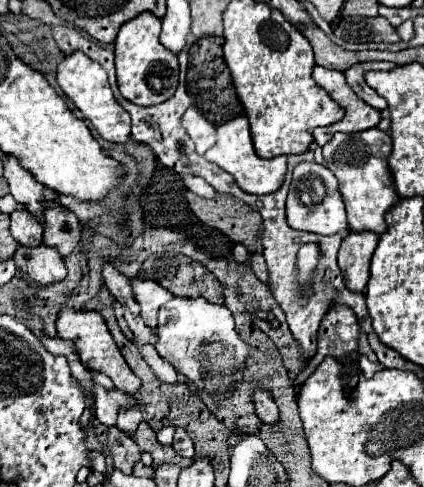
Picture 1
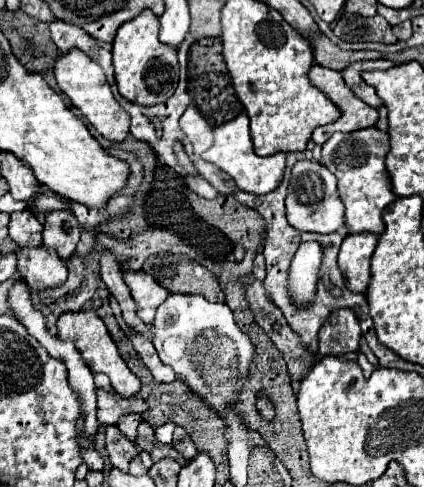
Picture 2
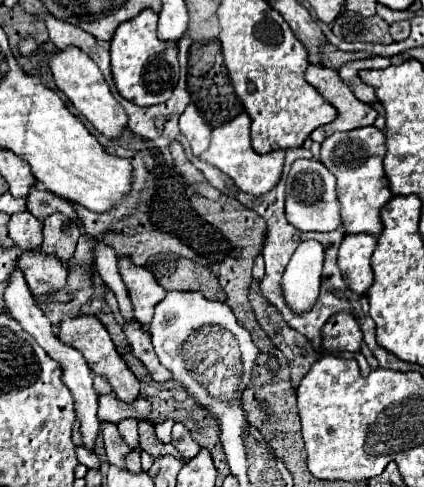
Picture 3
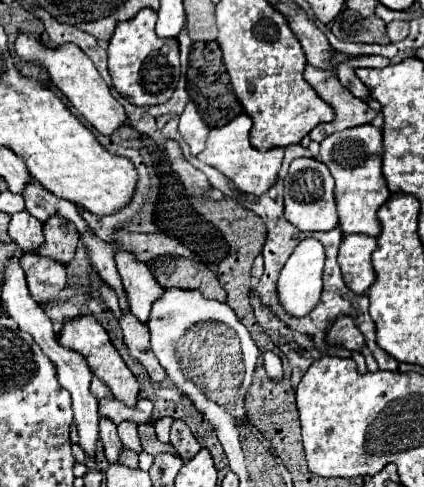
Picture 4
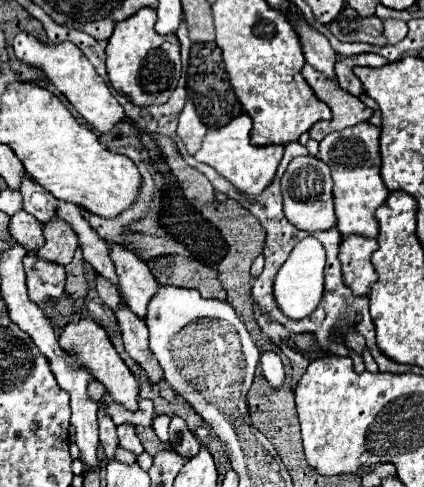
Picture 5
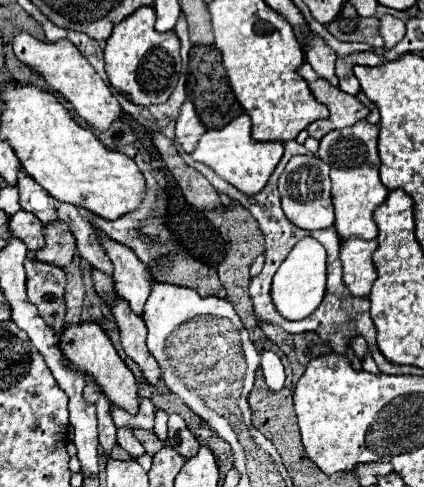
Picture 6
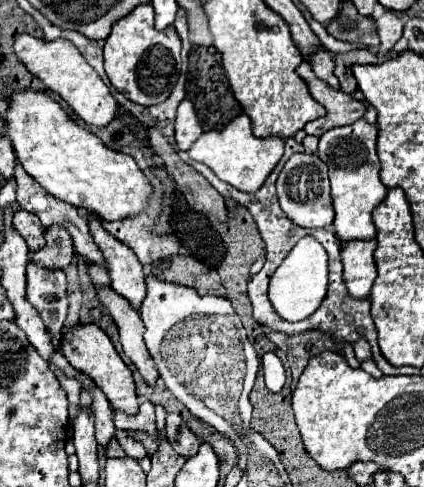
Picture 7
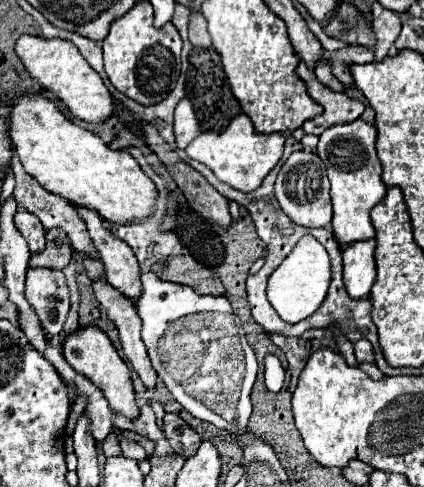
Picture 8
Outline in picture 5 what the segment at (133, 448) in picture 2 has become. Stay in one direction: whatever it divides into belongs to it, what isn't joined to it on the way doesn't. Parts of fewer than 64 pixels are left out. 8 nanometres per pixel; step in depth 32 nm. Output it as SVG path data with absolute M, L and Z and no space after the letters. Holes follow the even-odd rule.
M104 398L100 400L100 408L98 408L98 424L100 424L100 444L104 446L106 456L112 460L114 450L118 446L118 436L112 418L104 412Z

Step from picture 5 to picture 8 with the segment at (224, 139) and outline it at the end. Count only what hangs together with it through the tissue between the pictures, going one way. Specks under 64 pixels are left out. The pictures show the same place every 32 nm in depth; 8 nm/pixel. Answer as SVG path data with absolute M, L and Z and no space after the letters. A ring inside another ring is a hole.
M240 114L230 122L230 126L224 132L220 134L202 132L200 136L196 136L196 140L188 144L186 154L192 160L206 164L224 184L240 192L252 192L262 184L264 176L278 164L278 160L282 158L282 150L284 150L284 136L280 136L280 132L258 134L254 130L252 120L246 114Z

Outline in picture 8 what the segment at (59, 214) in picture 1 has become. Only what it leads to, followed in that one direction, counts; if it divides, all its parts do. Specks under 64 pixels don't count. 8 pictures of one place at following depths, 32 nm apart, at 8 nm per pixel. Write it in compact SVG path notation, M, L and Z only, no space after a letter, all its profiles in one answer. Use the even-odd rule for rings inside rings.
M50 230L46 232L46 248L38 254L30 256L30 266L38 268L52 268L52 270L62 270L72 258L72 246L66 238L66 234L58 232L58 230Z

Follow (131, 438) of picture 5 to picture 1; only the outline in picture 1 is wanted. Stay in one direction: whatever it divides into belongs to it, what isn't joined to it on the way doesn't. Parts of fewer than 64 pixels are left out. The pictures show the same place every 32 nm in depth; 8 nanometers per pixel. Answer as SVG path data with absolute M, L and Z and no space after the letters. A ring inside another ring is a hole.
M130 408L130 410L120 410L120 414L118 414L118 424L116 424L116 426L118 426L122 432L126 432L126 434L134 434L140 422L142 422L142 412Z

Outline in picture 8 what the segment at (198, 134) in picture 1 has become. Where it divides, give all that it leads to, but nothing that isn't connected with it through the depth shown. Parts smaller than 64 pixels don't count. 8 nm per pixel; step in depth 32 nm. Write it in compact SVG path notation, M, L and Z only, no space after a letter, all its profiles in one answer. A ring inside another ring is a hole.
M182 98L176 106L174 112L174 136L176 136L176 146L186 148L196 136L200 134L198 120L194 114L194 108L188 98Z

